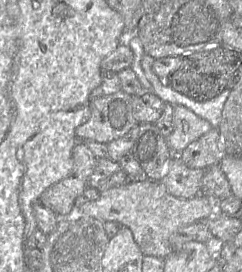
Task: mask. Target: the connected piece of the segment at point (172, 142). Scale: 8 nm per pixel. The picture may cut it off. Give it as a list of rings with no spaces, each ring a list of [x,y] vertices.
[[[176,105],[173,109],[173,131],[166,137],[166,141],[174,156],[180,155],[190,143],[212,128],[207,120],[197,116],[190,109]]]

